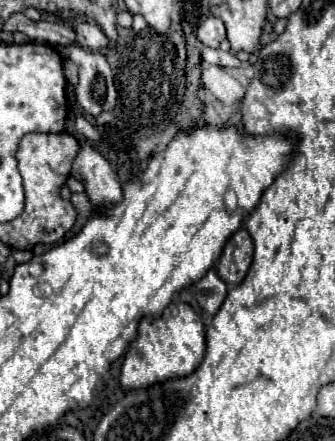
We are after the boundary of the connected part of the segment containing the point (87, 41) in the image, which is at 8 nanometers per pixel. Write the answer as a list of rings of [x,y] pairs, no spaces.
[[[80,21],[74,31],[76,31],[76,37],[78,37],[78,43],[92,49],[92,51],[100,51],[100,49],[104,49],[108,45],[106,35],[102,33],[102,29],[96,23]]]

